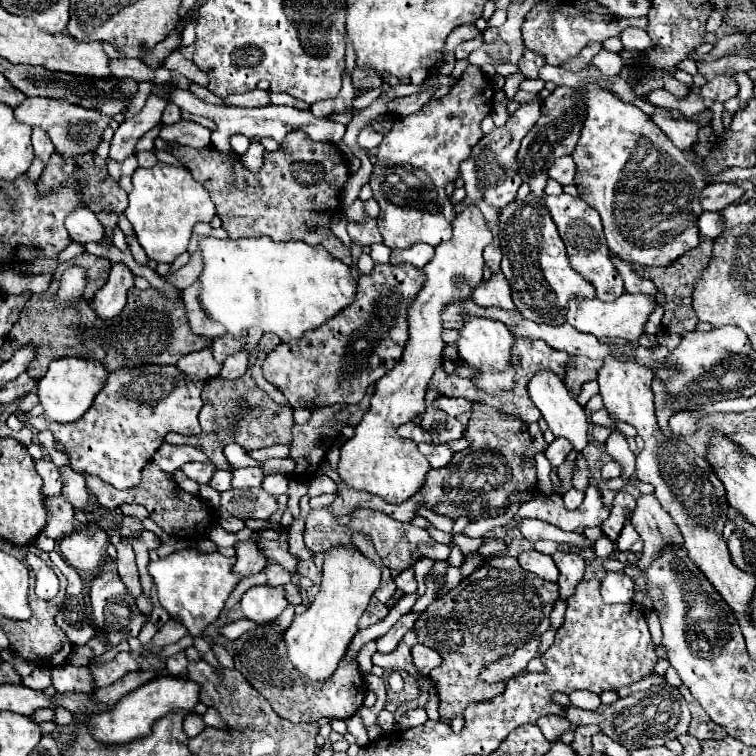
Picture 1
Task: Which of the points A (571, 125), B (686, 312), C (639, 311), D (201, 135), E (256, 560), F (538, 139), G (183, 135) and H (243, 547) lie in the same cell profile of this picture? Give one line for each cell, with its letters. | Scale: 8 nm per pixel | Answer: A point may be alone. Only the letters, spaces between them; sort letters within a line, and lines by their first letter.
A F
B
C
D G
E H

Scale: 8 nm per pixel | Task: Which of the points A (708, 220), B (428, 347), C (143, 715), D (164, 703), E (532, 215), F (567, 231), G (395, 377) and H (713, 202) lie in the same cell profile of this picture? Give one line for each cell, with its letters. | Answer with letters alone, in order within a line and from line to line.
A
B G
C D
E
F
H

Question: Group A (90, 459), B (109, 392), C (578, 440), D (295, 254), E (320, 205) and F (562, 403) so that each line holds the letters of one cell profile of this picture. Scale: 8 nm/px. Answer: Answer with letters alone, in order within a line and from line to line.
A B
C F
D
E

